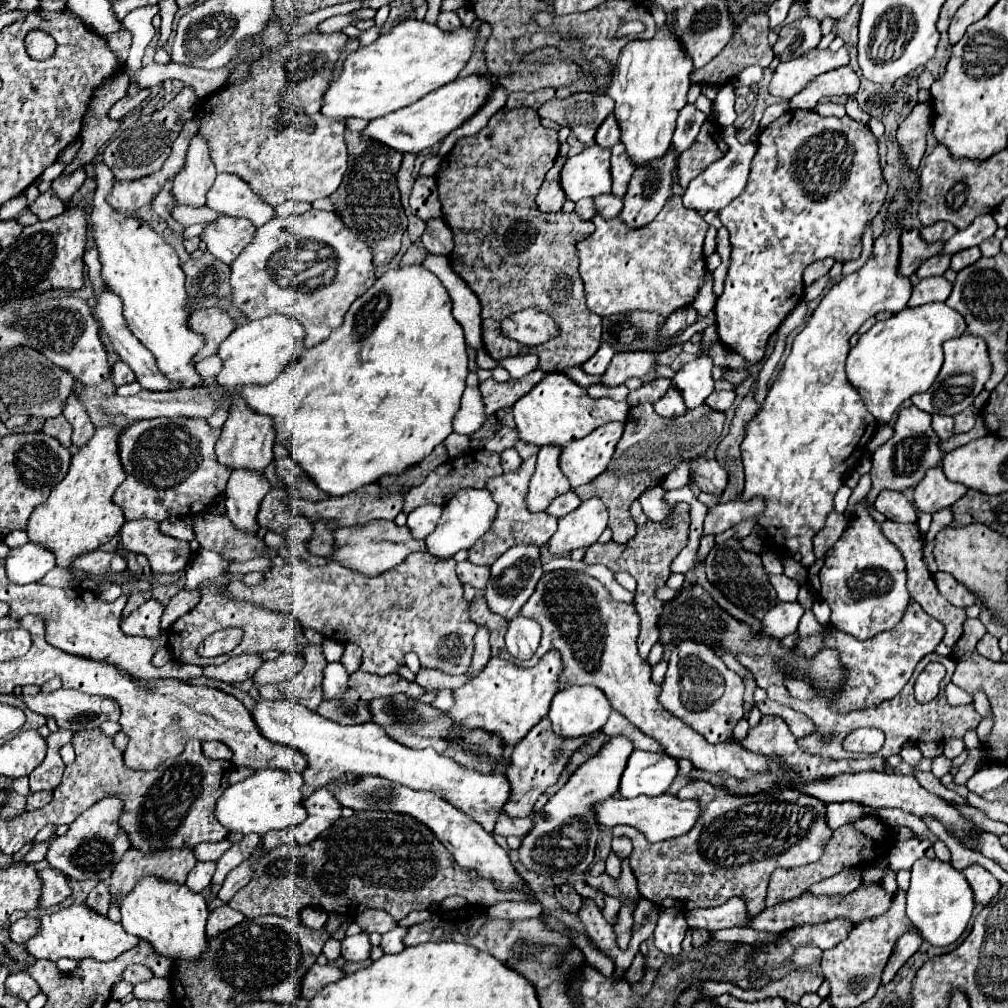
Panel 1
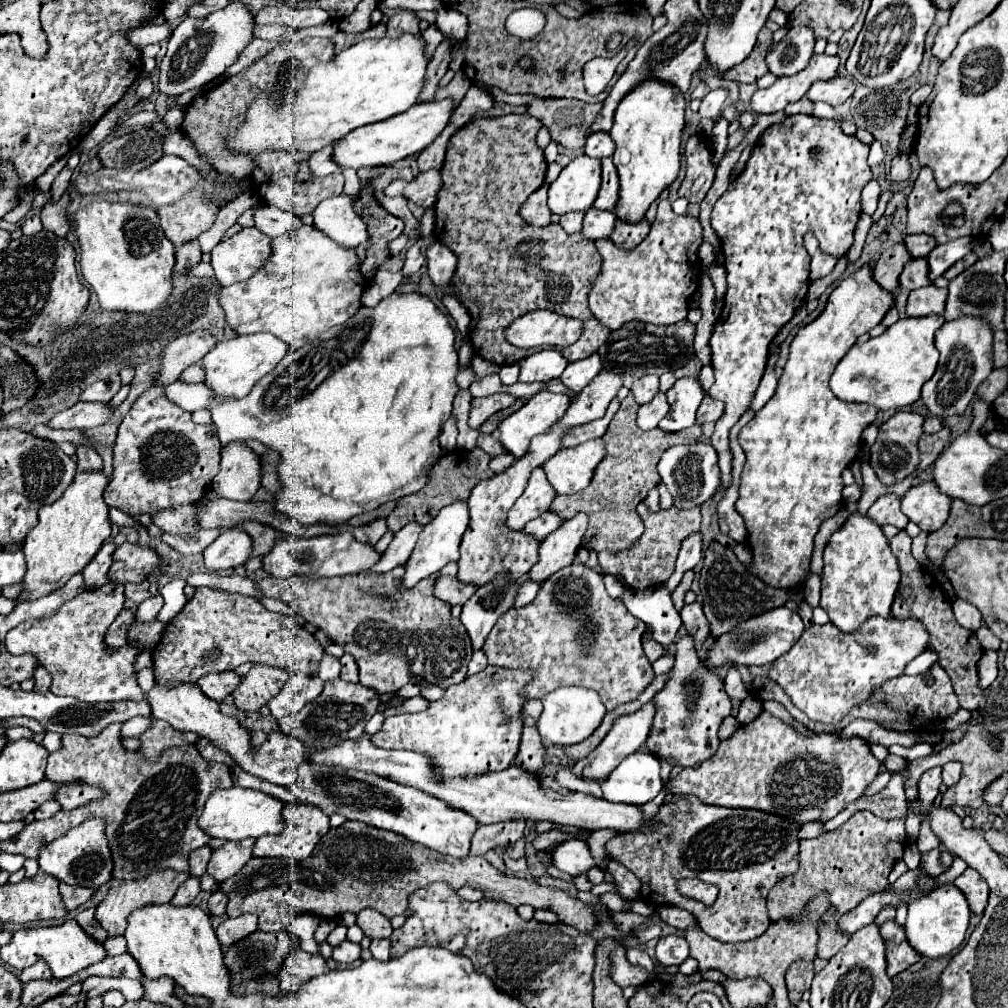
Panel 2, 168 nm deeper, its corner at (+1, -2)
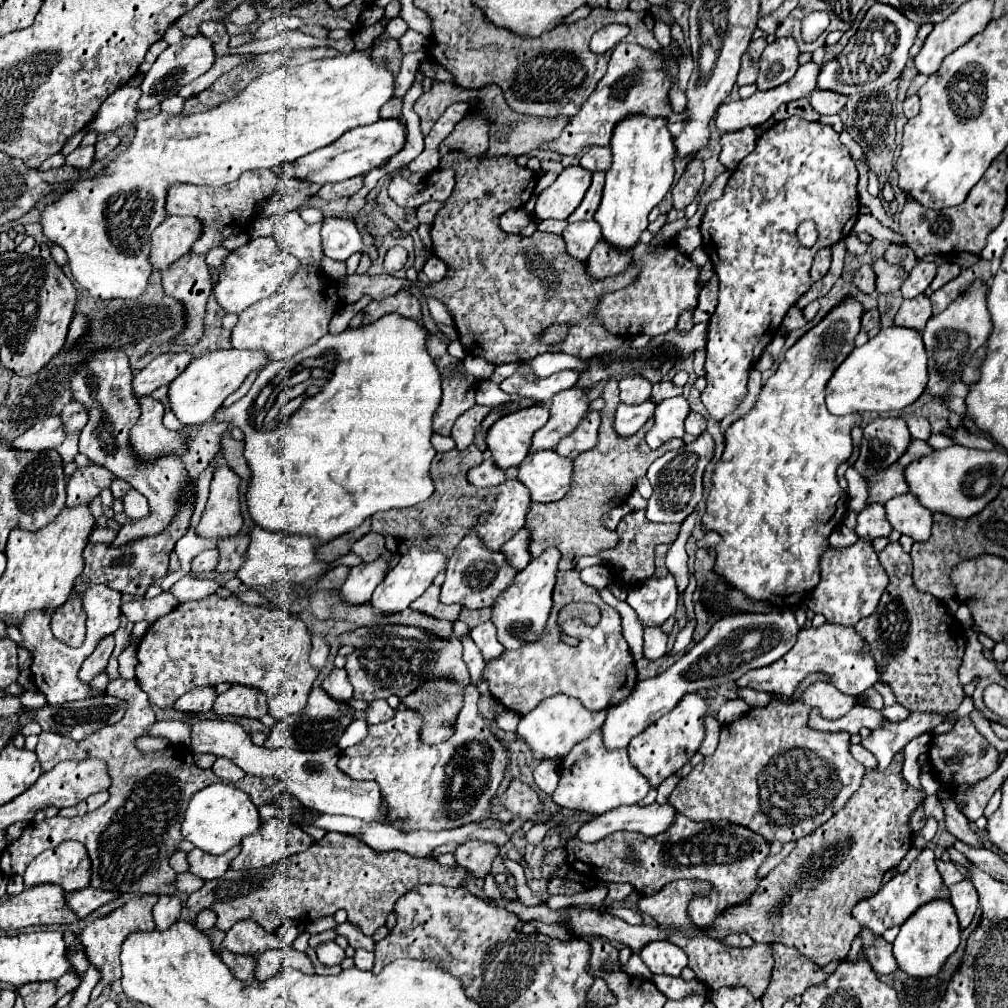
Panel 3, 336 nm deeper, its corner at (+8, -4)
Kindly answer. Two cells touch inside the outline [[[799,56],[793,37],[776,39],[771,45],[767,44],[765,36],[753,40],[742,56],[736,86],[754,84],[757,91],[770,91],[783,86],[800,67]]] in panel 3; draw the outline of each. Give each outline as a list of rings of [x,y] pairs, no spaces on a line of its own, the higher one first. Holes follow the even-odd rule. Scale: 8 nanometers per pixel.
[[[765,36],[749,43],[747,51],[745,51],[741,59],[741,70],[737,77],[736,86],[755,84],[759,72],[759,60],[767,45]]]
[[[793,37],[776,39],[767,45],[759,60],[759,72],[755,86],[757,91],[770,91],[783,86],[795,75],[798,67],[799,48]]]

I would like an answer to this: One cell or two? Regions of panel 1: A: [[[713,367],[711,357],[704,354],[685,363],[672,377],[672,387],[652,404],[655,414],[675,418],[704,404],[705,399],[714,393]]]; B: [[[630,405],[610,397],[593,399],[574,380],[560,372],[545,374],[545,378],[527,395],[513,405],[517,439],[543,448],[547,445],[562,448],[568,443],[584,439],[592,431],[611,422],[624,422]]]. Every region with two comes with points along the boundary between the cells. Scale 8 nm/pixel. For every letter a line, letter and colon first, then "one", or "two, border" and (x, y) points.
A: two, border (672, 387), (681, 395), (683, 405), (688, 409)
B: one

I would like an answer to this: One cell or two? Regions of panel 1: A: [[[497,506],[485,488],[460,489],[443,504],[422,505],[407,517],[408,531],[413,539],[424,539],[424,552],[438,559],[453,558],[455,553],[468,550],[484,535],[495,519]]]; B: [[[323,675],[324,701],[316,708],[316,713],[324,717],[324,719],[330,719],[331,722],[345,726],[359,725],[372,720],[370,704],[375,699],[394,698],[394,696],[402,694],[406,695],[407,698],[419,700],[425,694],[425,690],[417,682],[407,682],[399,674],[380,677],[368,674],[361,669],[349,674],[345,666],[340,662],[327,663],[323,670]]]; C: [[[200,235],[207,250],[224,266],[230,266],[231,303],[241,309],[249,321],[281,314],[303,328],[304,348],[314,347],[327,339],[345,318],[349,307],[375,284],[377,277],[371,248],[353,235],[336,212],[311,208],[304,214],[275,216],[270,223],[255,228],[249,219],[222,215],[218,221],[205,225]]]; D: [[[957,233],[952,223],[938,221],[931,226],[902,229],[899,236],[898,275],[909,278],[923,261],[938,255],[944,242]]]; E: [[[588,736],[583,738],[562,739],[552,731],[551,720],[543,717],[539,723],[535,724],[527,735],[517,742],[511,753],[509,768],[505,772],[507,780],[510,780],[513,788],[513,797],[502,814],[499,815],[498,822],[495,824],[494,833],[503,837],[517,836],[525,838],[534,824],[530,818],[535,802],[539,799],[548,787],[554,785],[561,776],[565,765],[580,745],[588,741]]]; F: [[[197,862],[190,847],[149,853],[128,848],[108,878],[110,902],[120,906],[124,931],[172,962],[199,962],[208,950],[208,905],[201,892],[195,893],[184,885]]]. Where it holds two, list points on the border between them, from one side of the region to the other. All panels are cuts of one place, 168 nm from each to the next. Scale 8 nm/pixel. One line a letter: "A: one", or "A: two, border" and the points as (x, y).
A: two, border (443, 504), (442, 511), (434, 528), (423, 538)
B: two, border (350, 674), (346, 681), (346, 688), (340, 695), (334, 698), (324, 698)
C: two, border (256, 228), (250, 243), (230, 266)
D: two, border (920, 230), (918, 233), (926, 242), (943, 242)
E: two, border (505, 810), (509, 817), (529, 817)
F: two, border (183, 884), (165, 881), (157, 877), (143, 878), (125, 897), (121, 906)

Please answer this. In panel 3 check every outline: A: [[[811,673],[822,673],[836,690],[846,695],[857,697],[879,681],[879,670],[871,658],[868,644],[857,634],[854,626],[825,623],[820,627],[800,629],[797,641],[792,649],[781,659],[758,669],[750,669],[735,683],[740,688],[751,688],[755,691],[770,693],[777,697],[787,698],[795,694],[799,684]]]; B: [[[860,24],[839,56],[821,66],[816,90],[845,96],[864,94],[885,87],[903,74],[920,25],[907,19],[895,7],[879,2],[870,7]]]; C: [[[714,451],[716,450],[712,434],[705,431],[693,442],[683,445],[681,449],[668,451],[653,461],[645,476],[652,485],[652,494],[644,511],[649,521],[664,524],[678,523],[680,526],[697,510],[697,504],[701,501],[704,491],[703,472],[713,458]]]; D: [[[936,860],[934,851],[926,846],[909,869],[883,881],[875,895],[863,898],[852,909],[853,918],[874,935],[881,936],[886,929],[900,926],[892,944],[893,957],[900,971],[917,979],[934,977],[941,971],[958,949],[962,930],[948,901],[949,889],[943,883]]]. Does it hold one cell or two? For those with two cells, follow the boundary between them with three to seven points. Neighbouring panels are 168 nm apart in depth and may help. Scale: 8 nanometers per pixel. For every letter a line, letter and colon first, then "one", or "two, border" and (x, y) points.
A: one
B: one
C: one
D: two, border (947, 900), (935, 899), (922, 904), (899, 925)

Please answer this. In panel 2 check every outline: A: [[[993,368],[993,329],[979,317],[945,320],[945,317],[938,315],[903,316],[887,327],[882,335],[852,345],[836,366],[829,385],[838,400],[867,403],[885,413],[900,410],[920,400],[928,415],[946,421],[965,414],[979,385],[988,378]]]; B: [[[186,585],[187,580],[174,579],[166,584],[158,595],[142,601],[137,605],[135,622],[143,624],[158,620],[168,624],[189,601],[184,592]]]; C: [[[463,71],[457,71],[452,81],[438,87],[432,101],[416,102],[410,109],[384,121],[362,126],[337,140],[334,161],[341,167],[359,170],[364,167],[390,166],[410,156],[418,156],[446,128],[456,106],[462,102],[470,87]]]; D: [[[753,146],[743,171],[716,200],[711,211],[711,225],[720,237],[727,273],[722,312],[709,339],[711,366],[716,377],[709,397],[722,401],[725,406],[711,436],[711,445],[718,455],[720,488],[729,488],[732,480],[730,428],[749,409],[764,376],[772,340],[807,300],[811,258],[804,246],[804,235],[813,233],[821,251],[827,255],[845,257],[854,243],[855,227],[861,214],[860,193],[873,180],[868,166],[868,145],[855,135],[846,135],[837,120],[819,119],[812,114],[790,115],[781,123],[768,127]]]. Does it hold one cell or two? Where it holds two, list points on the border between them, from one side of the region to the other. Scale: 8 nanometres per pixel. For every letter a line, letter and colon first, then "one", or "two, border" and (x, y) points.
A: two, border (945, 320), (934, 333), (938, 362), (931, 377), (921, 387), (920, 400)
B: two, border (159, 593), (163, 602), (155, 617), (156, 619)
C: two, border (433, 100), (448, 96), (455, 106)
D: one

